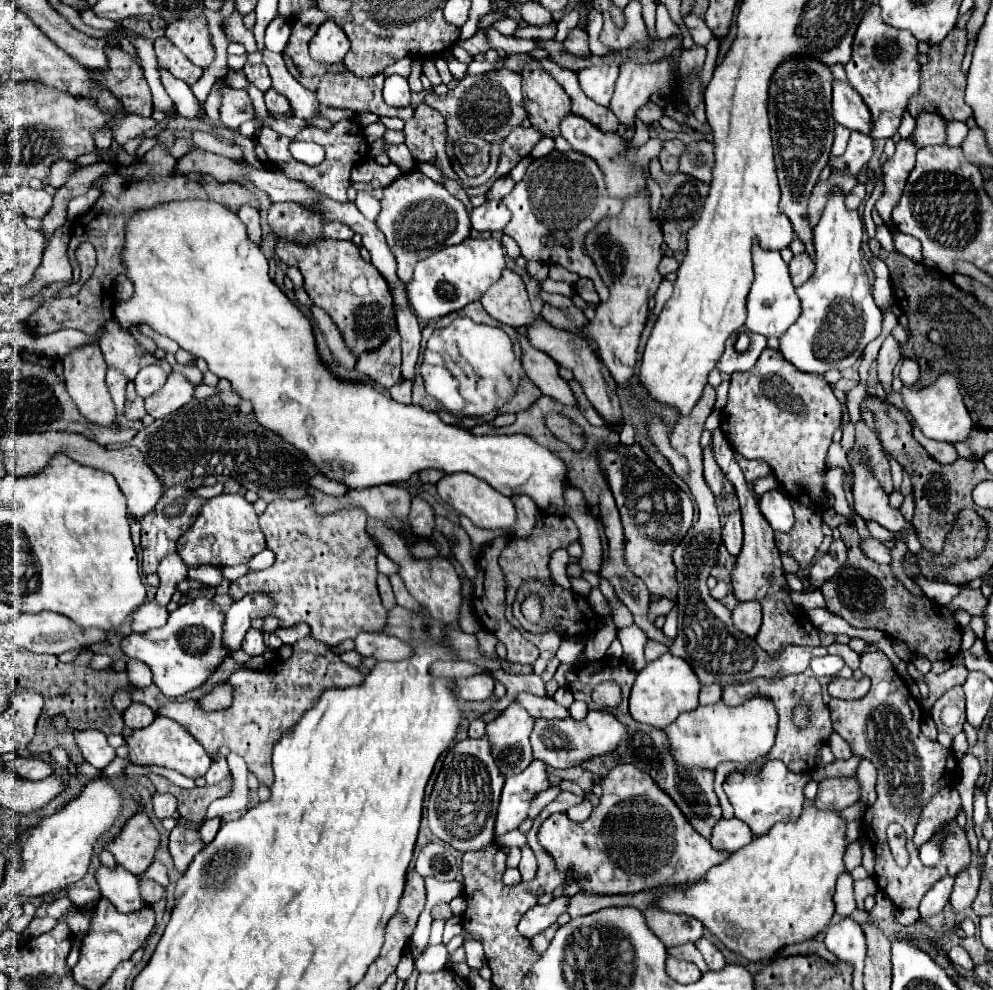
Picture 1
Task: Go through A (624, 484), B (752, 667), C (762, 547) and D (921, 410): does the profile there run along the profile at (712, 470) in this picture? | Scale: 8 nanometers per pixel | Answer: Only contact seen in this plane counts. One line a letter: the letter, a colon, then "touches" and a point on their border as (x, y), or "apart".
A: apart
B: touches (703, 475)
C: touches (722, 468)
D: apart

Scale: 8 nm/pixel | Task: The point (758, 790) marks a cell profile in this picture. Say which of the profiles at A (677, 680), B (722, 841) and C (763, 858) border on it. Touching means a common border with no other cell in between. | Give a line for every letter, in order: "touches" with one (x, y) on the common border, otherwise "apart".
A: apart
B: touches (745, 824)
C: touches (782, 821)

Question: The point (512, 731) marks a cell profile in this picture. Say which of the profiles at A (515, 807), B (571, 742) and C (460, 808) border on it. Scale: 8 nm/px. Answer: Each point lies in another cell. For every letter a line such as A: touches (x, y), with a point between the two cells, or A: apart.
A: touches (521, 771)
B: touches (529, 739)
C: touches (493, 757)

